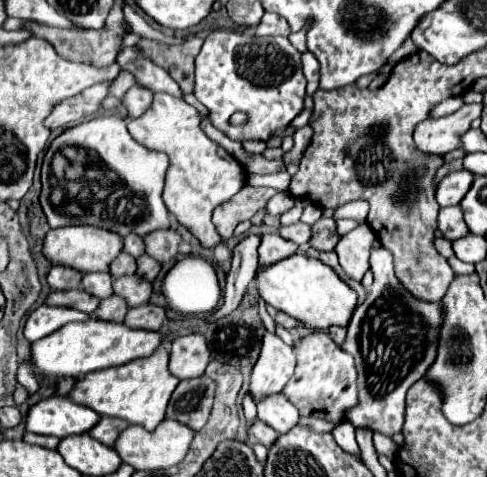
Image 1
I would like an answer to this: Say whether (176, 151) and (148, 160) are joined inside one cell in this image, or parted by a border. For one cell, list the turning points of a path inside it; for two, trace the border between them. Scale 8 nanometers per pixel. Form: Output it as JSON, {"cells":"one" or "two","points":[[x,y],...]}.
{"cells":"two","points":[[127,119],[129,133],[139,143],[142,143],[149,149],[163,152],[169,158],[169,168],[166,172],[162,198],[174,221]]}

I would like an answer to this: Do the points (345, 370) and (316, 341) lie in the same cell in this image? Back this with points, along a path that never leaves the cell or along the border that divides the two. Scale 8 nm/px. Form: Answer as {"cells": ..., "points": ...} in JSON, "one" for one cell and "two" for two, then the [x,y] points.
{"cells":"one","points":[[328,359]]}

